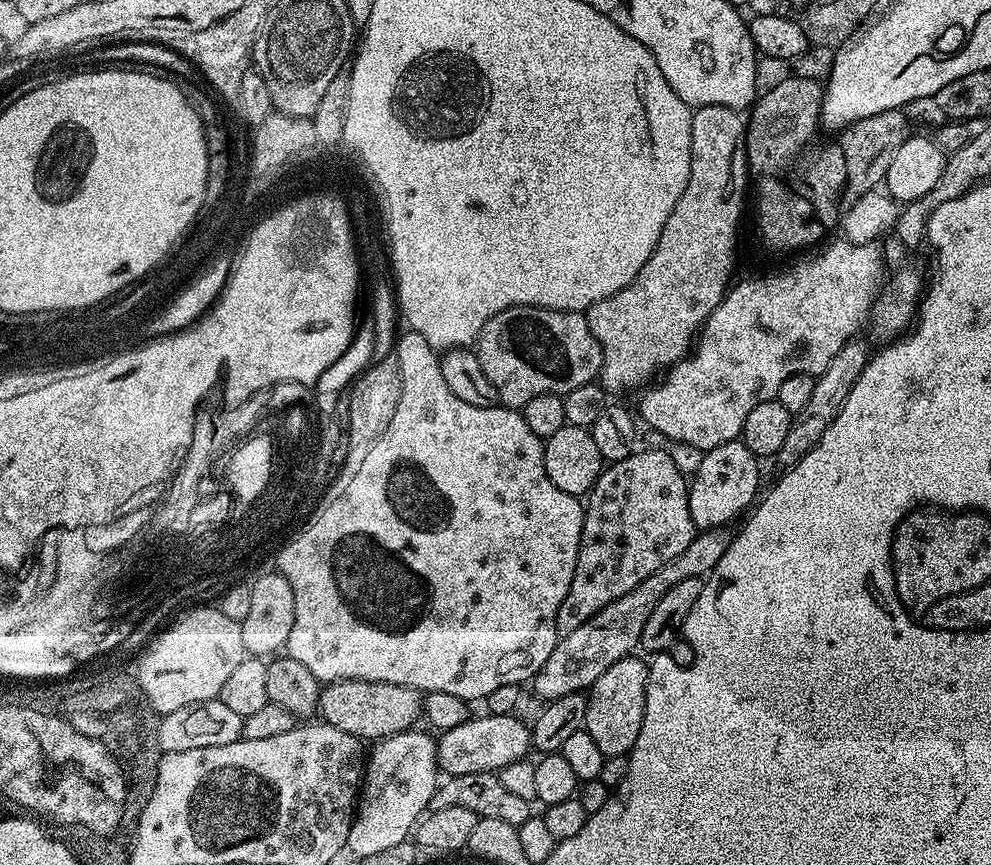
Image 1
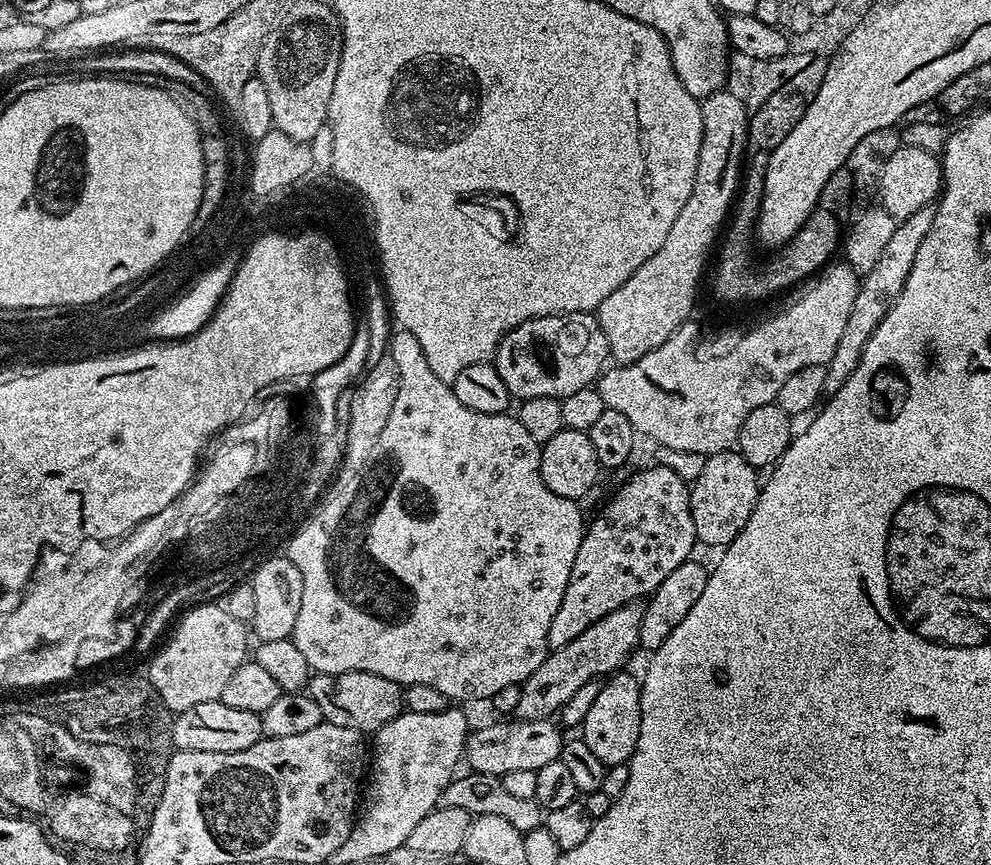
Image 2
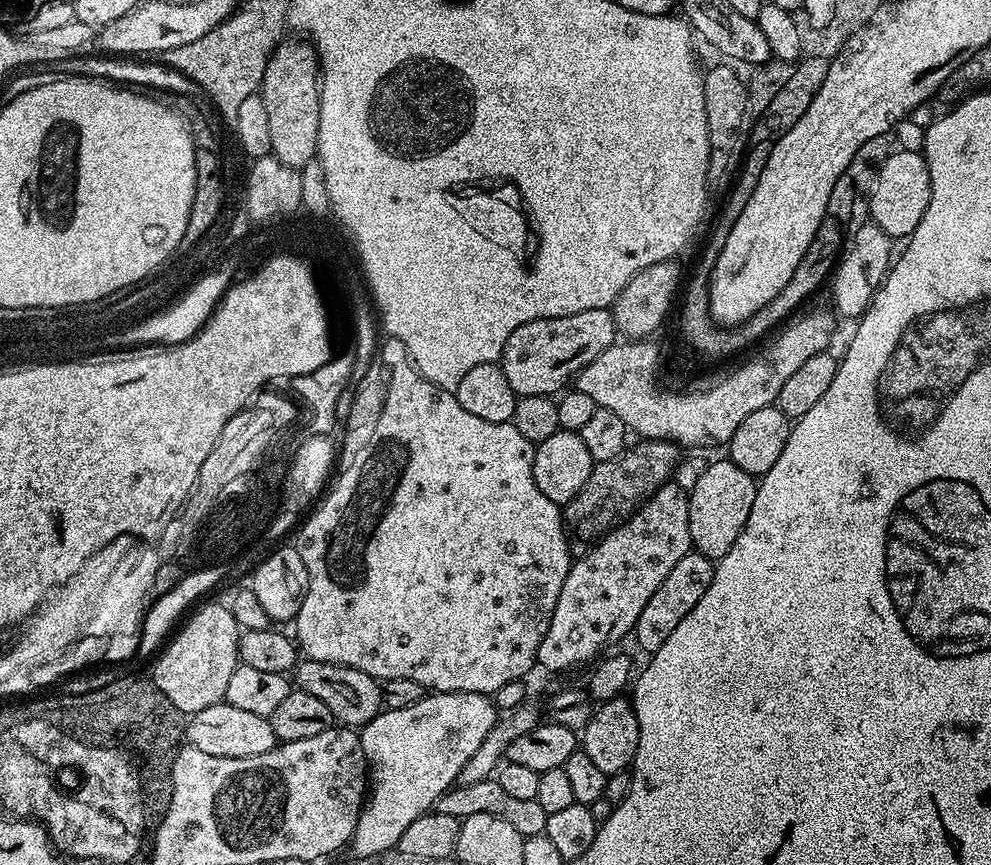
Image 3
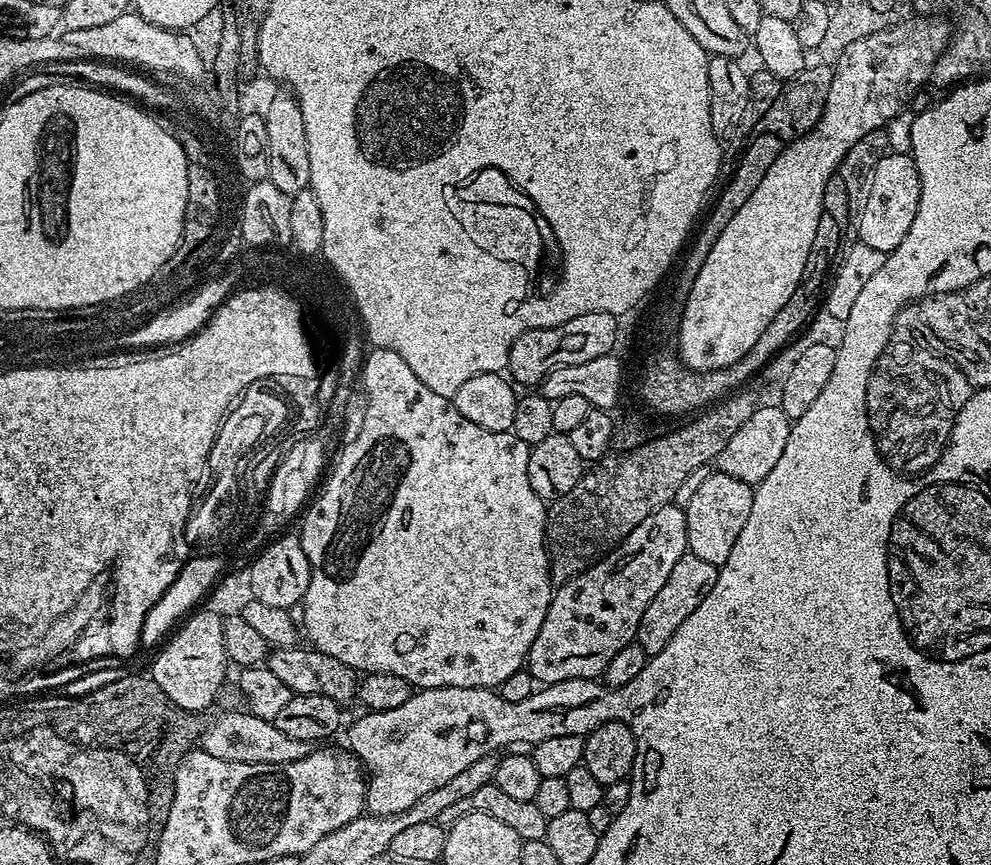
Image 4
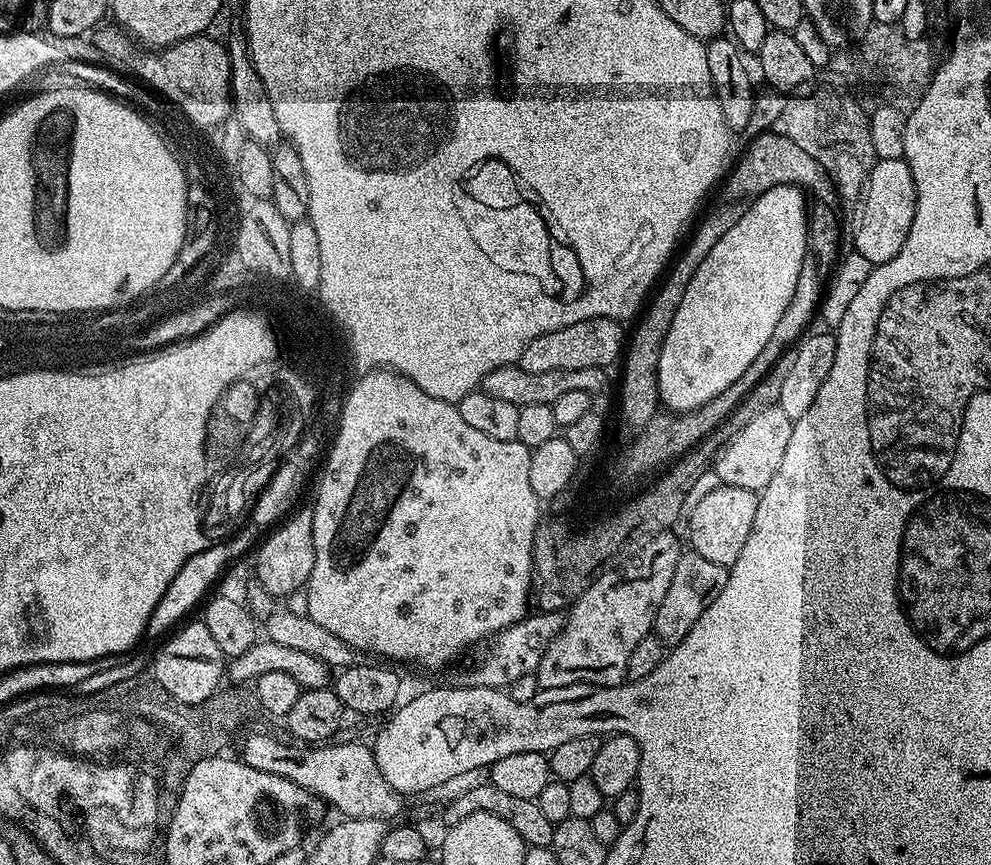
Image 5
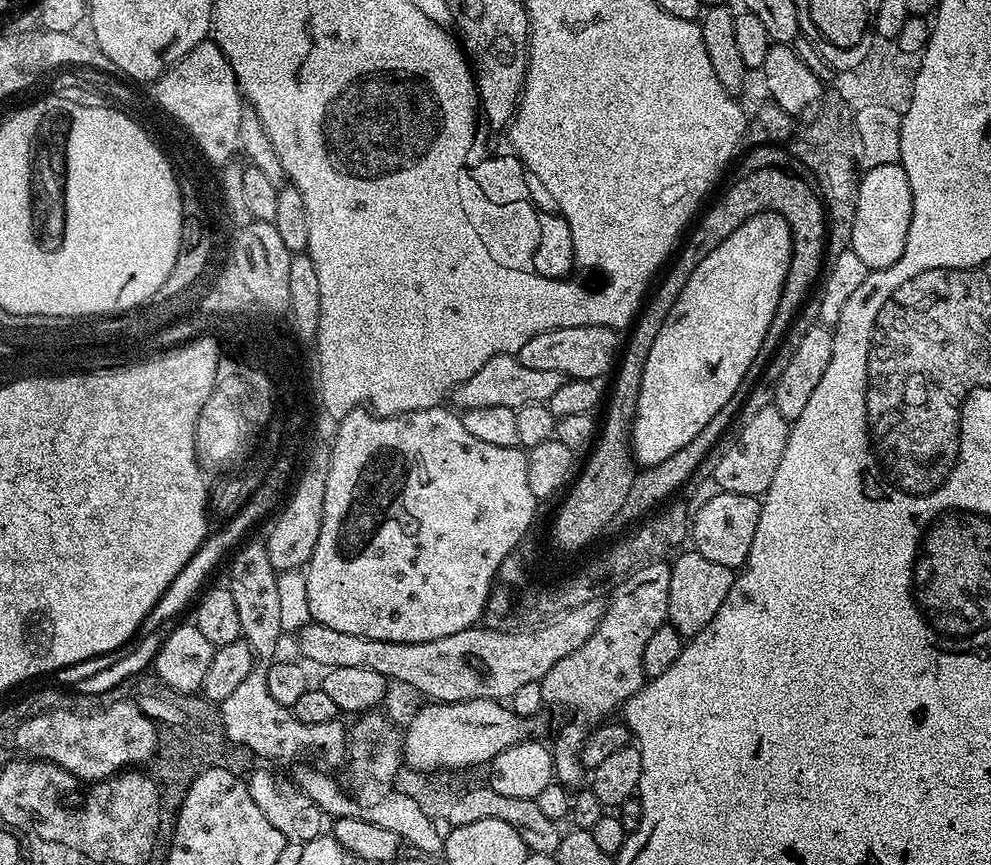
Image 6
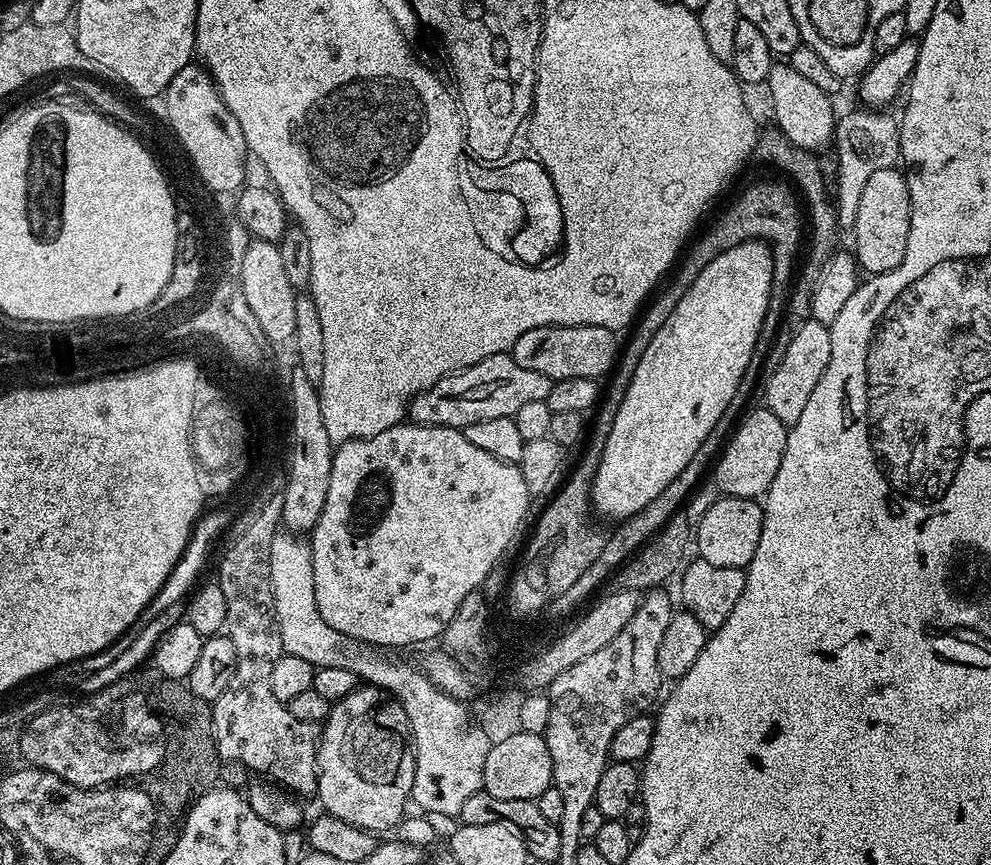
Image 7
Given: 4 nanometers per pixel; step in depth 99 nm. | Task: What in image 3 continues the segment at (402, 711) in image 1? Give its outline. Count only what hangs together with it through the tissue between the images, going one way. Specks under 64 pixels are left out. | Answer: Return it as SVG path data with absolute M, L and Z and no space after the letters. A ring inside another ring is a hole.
M300 658L297 659L294 669L294 684L299 691L314 694L314 698L319 698L330 709L333 721L337 725L347 726L353 730L363 728L384 708L384 690L381 681L350 666Z

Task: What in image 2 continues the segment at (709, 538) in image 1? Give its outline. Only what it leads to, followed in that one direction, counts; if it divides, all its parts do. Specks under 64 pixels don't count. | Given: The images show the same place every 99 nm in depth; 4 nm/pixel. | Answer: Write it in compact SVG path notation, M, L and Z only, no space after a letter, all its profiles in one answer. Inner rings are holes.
M631 600L626 606L618 606L618 610L610 610L606 618L598 618L594 626L582 630L574 642L566 642L566 646L554 648L548 656L520 685L518 706L514 716L518 720L547 720L559 713L560 707L570 702L572 695L586 682L607 678L617 670L623 669L632 651L640 648L640 627L644 604Z

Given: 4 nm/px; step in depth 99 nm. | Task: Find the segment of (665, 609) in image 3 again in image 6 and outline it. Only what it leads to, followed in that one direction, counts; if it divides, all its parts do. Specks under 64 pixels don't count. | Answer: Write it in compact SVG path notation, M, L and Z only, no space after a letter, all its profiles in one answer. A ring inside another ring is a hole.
M694 550L681 551L671 561L670 567L672 573L668 591L667 623L678 629L681 637L697 636L712 621L714 614L718 614L722 602L726 602L726 594L730 594L734 579L733 569L718 566L718 562L710 562L710 558L702 558L702 554Z

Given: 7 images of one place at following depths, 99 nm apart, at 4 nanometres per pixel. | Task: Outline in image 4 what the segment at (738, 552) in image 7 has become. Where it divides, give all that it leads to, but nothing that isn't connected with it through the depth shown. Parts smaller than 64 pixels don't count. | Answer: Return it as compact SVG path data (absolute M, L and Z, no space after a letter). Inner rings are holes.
M719 470L709 471L706 482L698 486L694 498L690 498L684 508L688 551L711 564L724 564L726 558L730 558L734 542L738 542L738 534L742 534L742 526L746 526L746 518L750 518L753 491L753 485L738 482L738 478L730 478L730 474Z

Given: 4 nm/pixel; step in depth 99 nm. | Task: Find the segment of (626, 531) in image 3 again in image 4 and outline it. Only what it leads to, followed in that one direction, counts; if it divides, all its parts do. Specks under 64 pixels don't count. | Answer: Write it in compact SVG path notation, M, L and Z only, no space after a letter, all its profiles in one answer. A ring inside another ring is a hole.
M673 502L662 506L658 510L654 510L646 518L642 518L642 522L638 522L638 526L634 526L634 530L630 530L630 534L626 534L626 538L621 544L616 545L607 556L601 558L598 563L591 564L582 574L578 574L574 578L570 578L565 584L559 585L553 591L552 601L546 610L546 622L542 622L542 630L538 630L538 638L534 638L534 646L530 646L530 654L526 661L526 671L532 675L533 681L537 685L547 686L558 682L566 682L567 680L594 680L603 677L605 670L610 666L610 658L614 658L614 654L618 654L618 650L622 650L622 646L635 641L638 622L642 622L642 614L646 614L646 606L650 606L650 601L654 599L654 594L658 594L658 590L662 590L662 586L666 583L666 578L670 578L670 570L674 570L674 565L678 563L678 558L682 558L687 551L686 514L681 505Z

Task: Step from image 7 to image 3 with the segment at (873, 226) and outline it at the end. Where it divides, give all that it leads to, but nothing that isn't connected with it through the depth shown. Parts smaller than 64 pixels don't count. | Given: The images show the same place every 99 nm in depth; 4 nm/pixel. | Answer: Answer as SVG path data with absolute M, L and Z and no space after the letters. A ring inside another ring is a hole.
M892 151L890 158L882 162L882 170L878 170L878 178L866 199L868 201L866 212L871 223L879 226L887 236L893 238L911 236L918 222L922 222L926 206L930 206L930 170L923 155L920 152Z

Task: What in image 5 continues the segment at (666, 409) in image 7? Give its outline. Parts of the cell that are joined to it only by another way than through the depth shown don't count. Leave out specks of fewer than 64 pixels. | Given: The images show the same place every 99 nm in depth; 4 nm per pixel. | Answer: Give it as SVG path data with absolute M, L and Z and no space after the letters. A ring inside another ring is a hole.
M799 184L770 186L751 201L738 222L718 238L702 264L694 270L658 358L659 403L668 407L665 409L669 413L694 412L718 398L718 394L742 378L750 362L754 362L766 342L770 342L775 324L782 318L786 306L790 306L790 298L794 298L794 286L798 286L798 274L802 274L802 258L806 258L810 204L804 198L805 189Z

